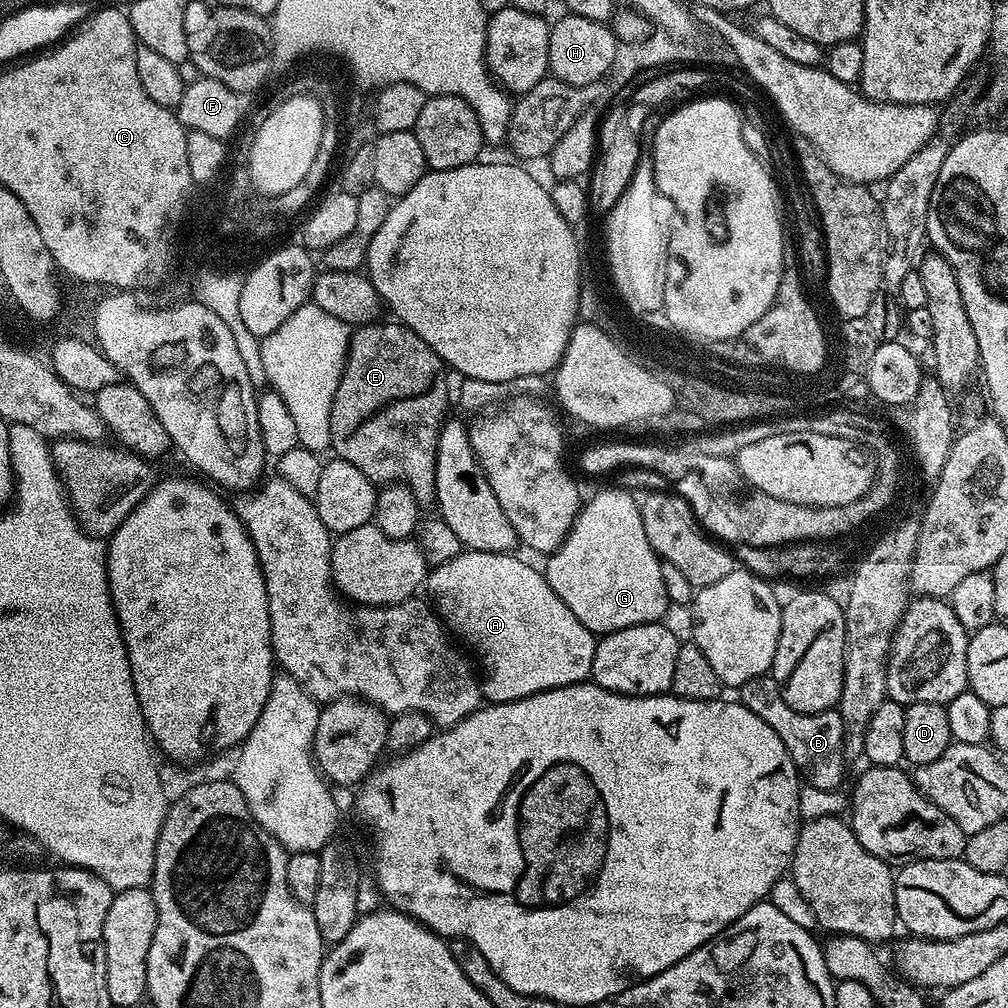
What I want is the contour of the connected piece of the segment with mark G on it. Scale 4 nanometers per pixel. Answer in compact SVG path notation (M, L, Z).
M612 486L598 493L589 504L587 501L576 515L564 543L547 560L548 565L543 565L542 571L554 594L570 606L570 614L574 614L574 618L578 618L578 622L593 634L617 632L639 624L655 624L663 621L670 609L666 585L662 582L661 559L646 539L640 505L631 491Z

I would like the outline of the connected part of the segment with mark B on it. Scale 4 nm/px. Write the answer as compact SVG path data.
M770 674L750 678L750 682L739 688L738 700L746 706L746 710L758 714L758 718L762 718L762 722L766 722L766 726L778 734L778 738L782 738L782 746L786 746L797 773L807 787L809 784L820 792L832 792L843 782L846 731L839 711L799 712L786 706L776 679Z

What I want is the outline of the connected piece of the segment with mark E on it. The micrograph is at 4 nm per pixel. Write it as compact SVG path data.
M391 322L392 324L380 323L363 323L351 333L344 375L340 377L338 390L334 394L334 402L330 410L330 438L332 439L330 448L339 459L350 462L350 466L358 466L358 470L362 470L362 474L366 474L368 480L380 486L395 483L403 484L412 493L412 497L415 498L417 503L421 506L431 505L436 499L436 447L440 437L440 425L446 419L444 411L450 407L448 391L446 390L446 378L444 377L446 365L438 354L434 354L434 350L430 350L430 346L426 346L426 342L422 342L422 338L418 338L418 334L412 332L411 328L406 328L399 322Z

